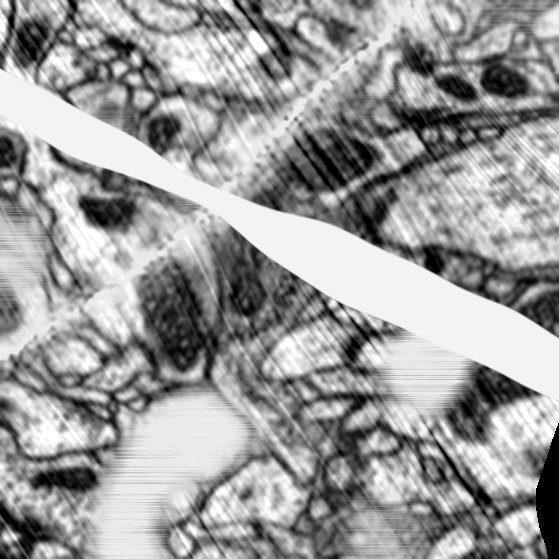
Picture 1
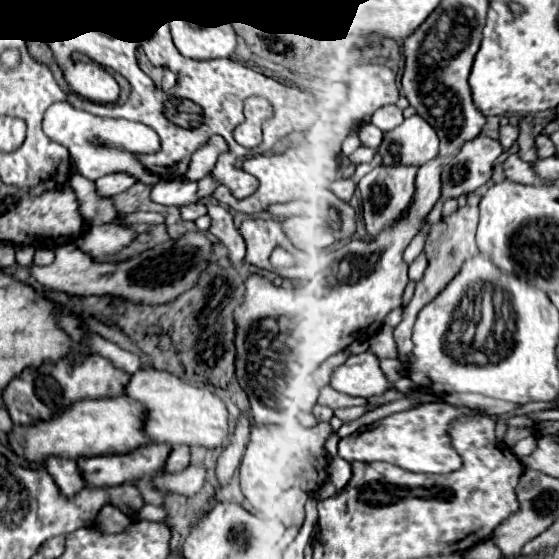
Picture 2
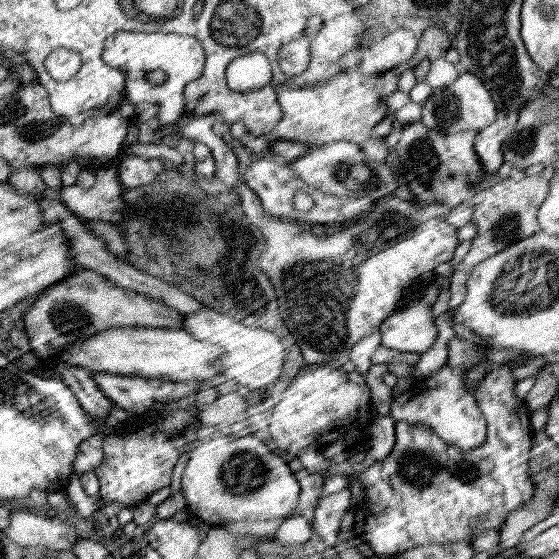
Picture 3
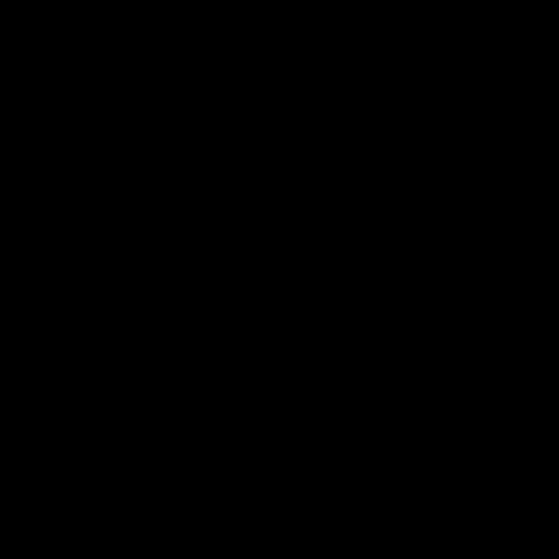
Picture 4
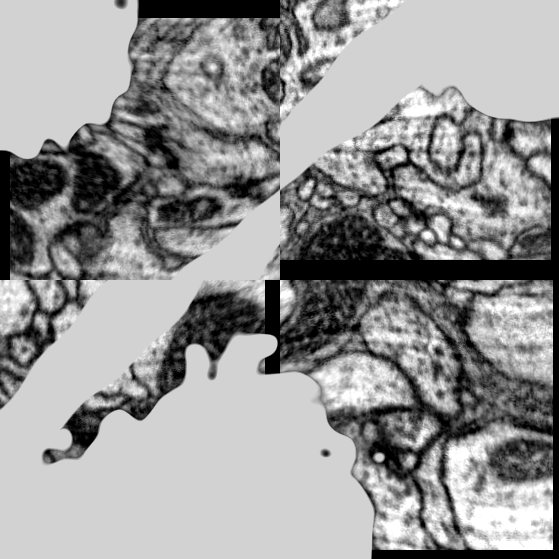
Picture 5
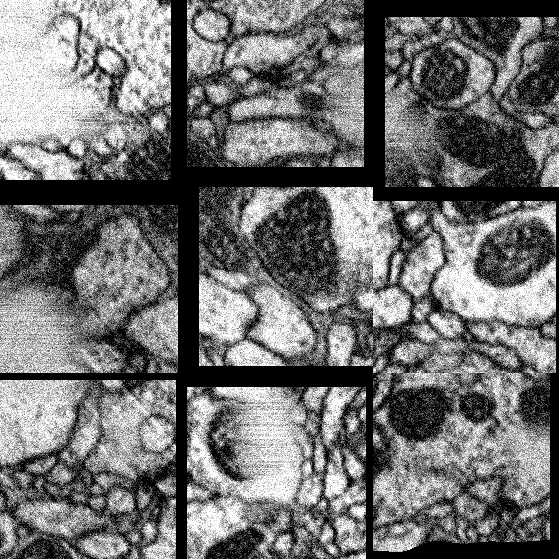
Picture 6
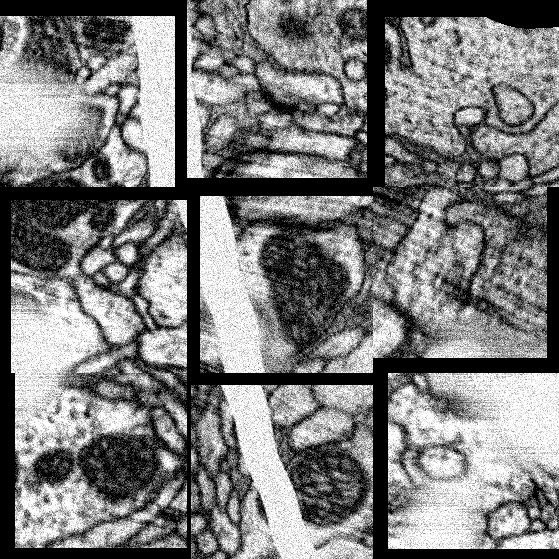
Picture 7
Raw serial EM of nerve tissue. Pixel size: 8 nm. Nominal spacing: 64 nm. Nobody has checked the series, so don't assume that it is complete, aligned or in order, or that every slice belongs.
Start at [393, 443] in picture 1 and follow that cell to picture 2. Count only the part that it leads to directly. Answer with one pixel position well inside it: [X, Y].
[111, 520]

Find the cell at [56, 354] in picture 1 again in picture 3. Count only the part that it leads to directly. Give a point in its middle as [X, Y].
[409, 330]

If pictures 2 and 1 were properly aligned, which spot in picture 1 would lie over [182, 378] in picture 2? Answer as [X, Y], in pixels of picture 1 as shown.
[286, 323]

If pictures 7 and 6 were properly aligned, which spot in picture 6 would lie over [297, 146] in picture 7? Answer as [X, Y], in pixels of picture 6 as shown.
[268, 113]

